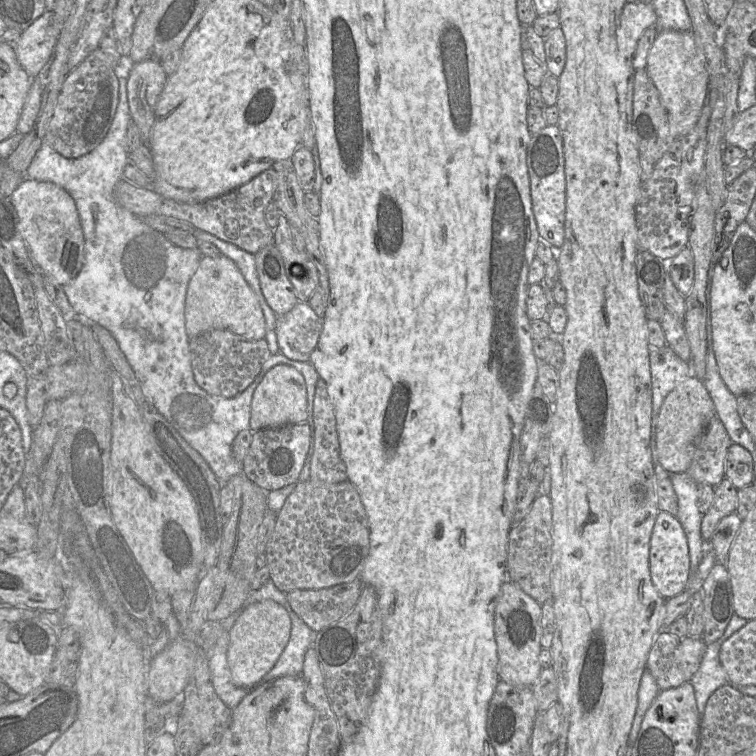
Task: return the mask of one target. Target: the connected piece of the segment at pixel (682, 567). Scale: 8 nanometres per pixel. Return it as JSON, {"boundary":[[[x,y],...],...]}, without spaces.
{"boundary":[[[659,511],[653,526],[650,539],[649,569],[652,583],[664,599],[674,597],[688,587],[691,569],[687,537],[678,518],[665,511]]]}

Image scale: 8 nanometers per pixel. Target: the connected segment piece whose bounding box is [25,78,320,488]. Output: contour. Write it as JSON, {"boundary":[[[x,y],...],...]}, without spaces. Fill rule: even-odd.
{"boundary":[[[128,78],[119,79],[119,102],[115,117],[104,140],[90,153],[75,159],[68,159],[56,152],[43,139],[42,145],[33,157],[25,176],[37,181],[54,183],[64,188],[74,199],[84,234],[84,264],[75,279],[62,286],[75,314],[87,323],[107,329],[116,339],[122,353],[132,367],[147,399],[155,406],[178,433],[198,451],[214,471],[220,487],[243,472],[243,463],[235,460],[232,443],[237,434],[248,429],[251,418],[251,402],[255,389],[264,375],[278,364],[293,366],[305,380],[307,392],[307,423],[310,425],[311,451],[314,448],[313,402],[316,384],[320,376],[314,366],[287,358],[282,353],[271,355],[263,364],[255,380],[240,394],[225,398],[212,395],[195,381],[190,362],[189,337],[185,328],[185,300],[191,277],[196,272],[202,254],[198,248],[184,249],[172,244],[165,234],[148,226],[140,218],[122,208],[115,200],[114,189],[123,178],[123,169],[129,161],[127,153],[127,130],[131,122],[127,95]]]}

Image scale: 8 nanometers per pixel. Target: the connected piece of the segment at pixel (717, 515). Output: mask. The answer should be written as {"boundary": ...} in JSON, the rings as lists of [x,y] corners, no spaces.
{"boundary":[[[724,477],[714,487],[714,499],[709,510],[703,515],[701,522],[701,536],[708,542],[722,518],[736,512],[738,504],[738,489]]]}

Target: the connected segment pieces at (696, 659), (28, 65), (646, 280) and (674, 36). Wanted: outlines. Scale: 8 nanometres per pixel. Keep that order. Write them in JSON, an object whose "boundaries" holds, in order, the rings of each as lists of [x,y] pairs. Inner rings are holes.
{"boundaries":[[[[662,629],[656,636],[650,649],[646,670],[654,677],[660,690],[678,687],[689,682],[698,671],[707,644],[702,638],[689,635],[678,637]]],[[[46,10],[22,32],[14,50],[19,64],[31,78],[51,60],[62,28],[54,12]]],[[[638,249],[635,266],[639,298],[646,317],[659,322],[667,310],[664,302],[664,261],[646,250]]],[[[658,30],[647,56],[647,73],[657,88],[668,114],[671,135],[679,138],[697,124],[708,91],[704,51],[692,31]]]]}

